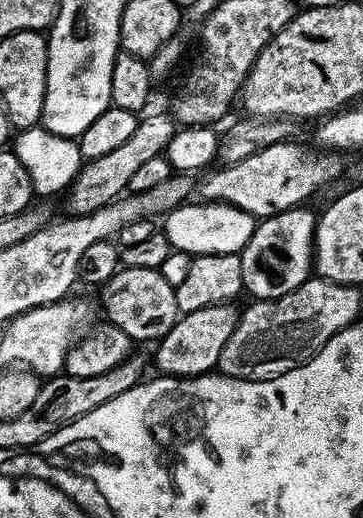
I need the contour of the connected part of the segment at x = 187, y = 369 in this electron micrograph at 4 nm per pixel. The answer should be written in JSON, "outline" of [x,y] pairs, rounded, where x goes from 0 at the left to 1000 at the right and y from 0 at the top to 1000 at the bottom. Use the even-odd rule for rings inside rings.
{"outline":[[[645,583],[576,589],[565,597],[532,597],[496,606],[485,625],[466,643],[435,656],[421,685],[421,708],[438,724],[479,724],[499,732],[523,732],[532,724],[565,724],[590,718],[603,705],[609,674],[620,674],[620,658],[642,635],[653,635],[653,620],[664,606]]]}

